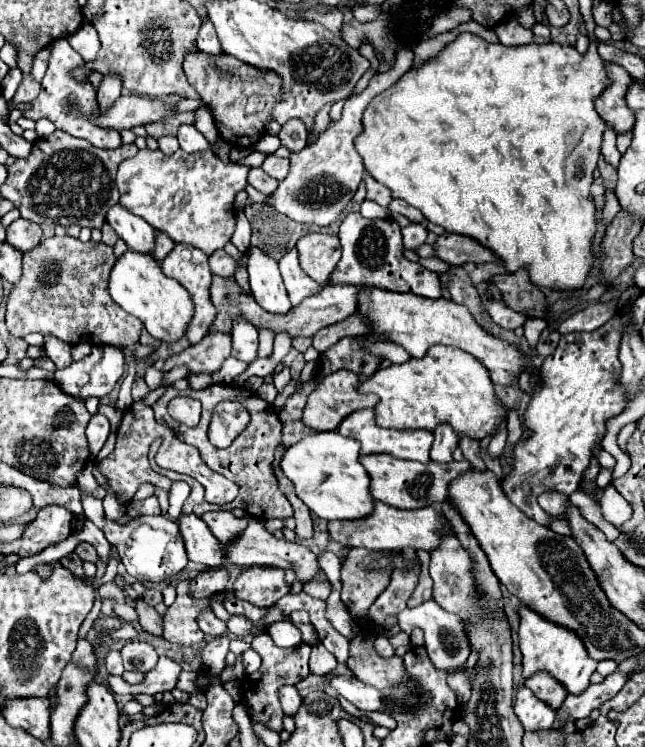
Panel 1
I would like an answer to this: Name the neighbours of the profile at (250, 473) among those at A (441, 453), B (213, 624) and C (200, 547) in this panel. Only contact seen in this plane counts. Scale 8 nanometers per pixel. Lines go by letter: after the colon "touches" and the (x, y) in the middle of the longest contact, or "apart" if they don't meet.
A: apart
B: apart
C: touches (192, 514)

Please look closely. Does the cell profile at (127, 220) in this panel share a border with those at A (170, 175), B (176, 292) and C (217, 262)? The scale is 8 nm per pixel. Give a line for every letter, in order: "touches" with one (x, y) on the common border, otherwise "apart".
A: touches (136, 215)
B: touches (138, 251)
C: apart

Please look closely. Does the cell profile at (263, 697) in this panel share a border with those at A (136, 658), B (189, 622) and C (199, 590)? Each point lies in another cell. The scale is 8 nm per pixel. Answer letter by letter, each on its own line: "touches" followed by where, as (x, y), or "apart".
A: apart
B: apart
C: apart

